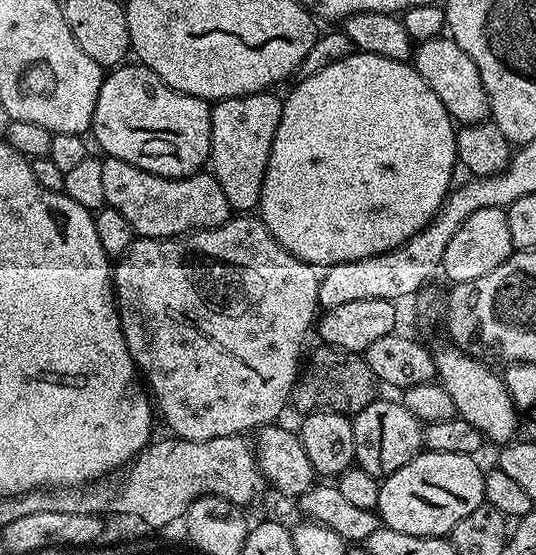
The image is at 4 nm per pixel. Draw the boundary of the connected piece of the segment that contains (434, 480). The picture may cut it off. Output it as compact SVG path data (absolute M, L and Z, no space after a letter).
M422 450L403 469L385 476L379 489L379 501L375 508L381 516L381 522L386 527L395 529L395 533L411 533L411 537L448 536L467 513L479 509L485 502L485 471L477 464L472 455L459 453L435 453Z

